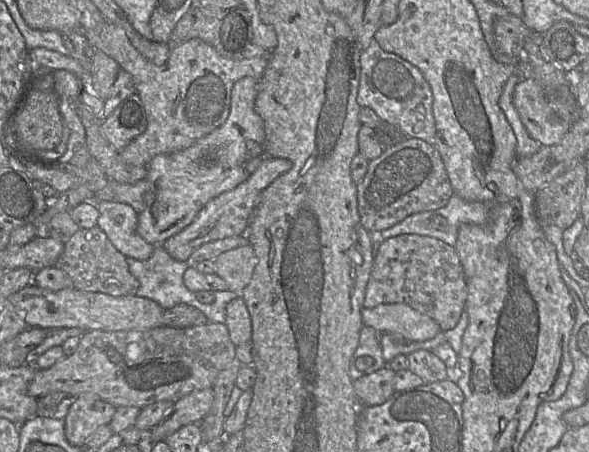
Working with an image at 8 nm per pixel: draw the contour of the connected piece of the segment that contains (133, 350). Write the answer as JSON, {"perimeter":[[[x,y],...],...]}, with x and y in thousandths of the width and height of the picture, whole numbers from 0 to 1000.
{"perimeter":[[[351,712],[319,726],[272,721],[251,730],[144,735],[121,788],[110,788],[80,816],[63,816],[48,854],[48,874],[75,878],[85,869],[107,867],[122,883],[158,869],[197,903],[228,898],[238,905],[270,887],[301,889],[328,865],[362,856],[370,827],[401,801],[401,765],[394,759],[382,715]]]}

